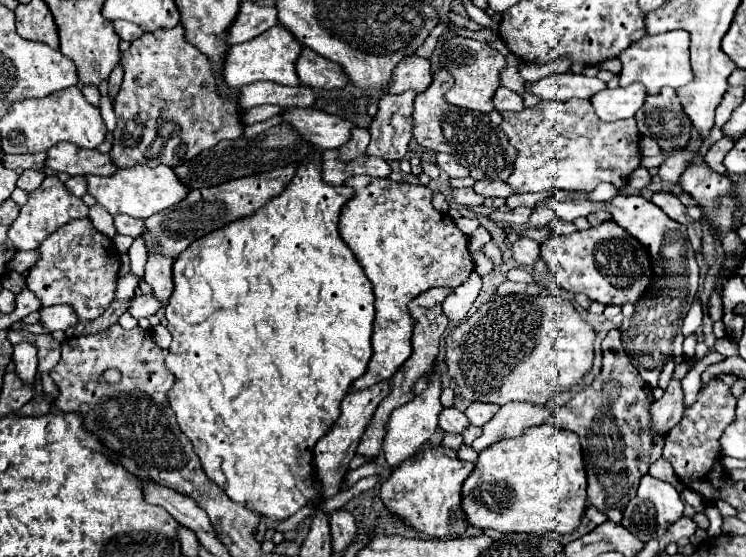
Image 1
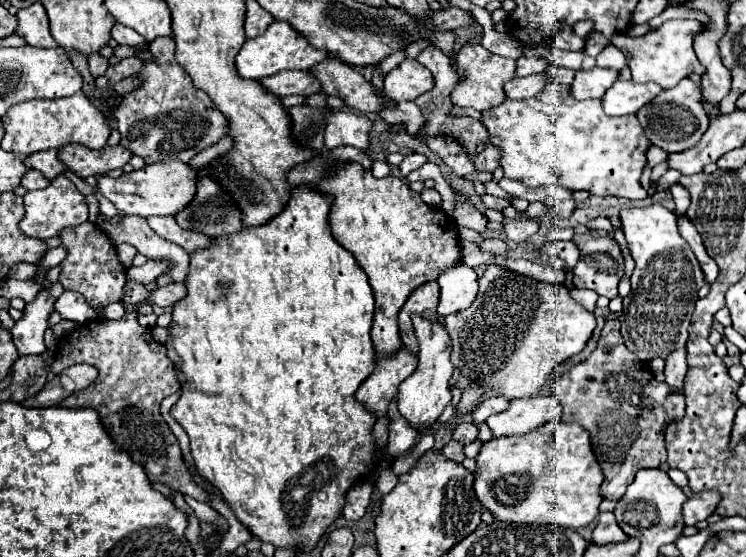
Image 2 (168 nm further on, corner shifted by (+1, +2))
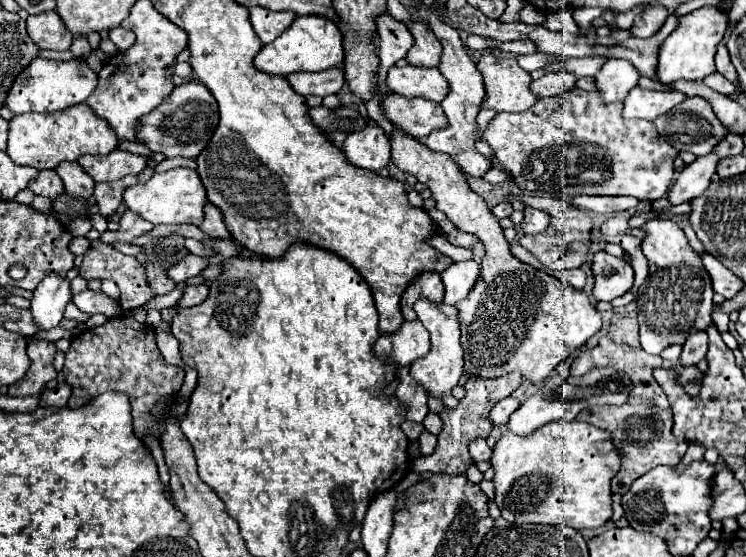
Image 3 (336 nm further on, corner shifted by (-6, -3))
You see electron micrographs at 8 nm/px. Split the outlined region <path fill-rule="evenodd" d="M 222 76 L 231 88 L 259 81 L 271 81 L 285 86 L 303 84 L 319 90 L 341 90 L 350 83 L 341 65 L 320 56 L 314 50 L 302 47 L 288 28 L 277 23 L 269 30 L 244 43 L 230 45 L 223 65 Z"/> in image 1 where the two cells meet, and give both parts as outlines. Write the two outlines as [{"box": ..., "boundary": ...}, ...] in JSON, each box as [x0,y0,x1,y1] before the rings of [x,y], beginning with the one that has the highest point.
[{"box":[223,23,302,89],"boundary":[[[277,23],[252,40],[230,45],[223,65],[223,79],[229,87],[236,89],[259,81],[271,81],[285,86],[299,86],[302,82],[299,80],[296,64],[301,56],[301,51],[302,45],[293,37],[293,33]]]},{"box":[296,47,350,91],"boundary":[[[302,47],[296,69],[300,82],[311,88],[334,91],[341,90],[350,83],[341,65],[309,48]]]}]

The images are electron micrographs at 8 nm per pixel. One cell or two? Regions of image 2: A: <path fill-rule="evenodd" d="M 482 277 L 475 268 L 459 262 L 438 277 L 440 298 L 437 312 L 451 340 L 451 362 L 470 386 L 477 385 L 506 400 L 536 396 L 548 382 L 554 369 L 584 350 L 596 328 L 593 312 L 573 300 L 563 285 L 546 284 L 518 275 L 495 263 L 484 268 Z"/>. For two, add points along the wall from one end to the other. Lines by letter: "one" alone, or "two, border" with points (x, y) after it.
A: two, border (479, 278), (478, 289), (472, 302), (462, 310), (449, 313), (442, 318)

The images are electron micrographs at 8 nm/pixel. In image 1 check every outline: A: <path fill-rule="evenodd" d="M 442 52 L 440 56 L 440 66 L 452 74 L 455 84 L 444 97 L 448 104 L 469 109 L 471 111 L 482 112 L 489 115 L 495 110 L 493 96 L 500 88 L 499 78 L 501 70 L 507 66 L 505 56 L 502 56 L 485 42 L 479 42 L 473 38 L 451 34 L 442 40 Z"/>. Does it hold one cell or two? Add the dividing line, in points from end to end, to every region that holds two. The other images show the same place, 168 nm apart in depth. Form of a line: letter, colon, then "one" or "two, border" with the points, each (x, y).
A: one

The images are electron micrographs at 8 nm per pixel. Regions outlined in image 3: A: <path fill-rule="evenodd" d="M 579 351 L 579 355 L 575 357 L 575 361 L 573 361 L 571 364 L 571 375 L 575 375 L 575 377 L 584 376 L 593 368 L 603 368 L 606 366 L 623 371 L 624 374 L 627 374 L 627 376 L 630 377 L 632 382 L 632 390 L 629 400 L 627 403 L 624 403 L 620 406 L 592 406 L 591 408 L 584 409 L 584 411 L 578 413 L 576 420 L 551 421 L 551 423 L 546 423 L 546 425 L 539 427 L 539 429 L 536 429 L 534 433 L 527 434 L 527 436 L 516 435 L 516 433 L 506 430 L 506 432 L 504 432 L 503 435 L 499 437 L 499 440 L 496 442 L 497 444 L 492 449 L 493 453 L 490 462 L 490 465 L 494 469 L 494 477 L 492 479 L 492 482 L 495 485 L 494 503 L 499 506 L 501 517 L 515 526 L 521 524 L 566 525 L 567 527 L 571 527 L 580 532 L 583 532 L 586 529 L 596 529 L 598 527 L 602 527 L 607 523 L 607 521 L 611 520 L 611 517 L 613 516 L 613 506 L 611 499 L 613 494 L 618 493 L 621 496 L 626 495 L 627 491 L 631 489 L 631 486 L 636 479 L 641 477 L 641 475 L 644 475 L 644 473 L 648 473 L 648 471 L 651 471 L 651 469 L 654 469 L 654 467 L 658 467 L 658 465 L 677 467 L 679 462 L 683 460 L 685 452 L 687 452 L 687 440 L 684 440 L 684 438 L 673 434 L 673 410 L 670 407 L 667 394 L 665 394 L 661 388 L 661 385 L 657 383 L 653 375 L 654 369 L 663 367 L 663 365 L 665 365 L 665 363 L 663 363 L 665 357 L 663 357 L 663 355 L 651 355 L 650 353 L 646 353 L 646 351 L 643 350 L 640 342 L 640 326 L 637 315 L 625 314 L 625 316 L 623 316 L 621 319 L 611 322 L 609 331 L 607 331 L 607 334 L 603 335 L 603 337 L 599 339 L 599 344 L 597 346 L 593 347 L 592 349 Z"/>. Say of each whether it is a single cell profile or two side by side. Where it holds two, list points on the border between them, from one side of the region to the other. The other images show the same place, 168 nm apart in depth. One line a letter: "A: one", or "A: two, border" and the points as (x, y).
A: two, border (576, 420), (589, 422), (606, 430), (618, 450), (620, 468), (610, 481), (614, 493)

